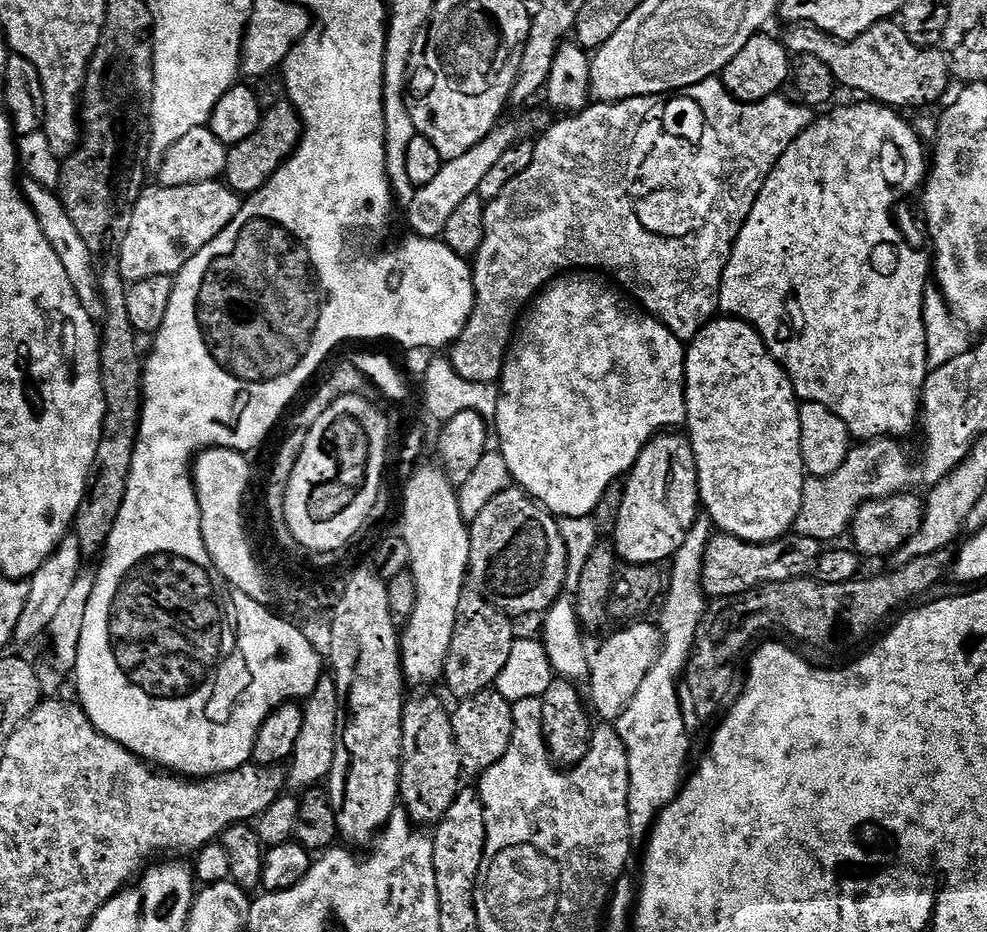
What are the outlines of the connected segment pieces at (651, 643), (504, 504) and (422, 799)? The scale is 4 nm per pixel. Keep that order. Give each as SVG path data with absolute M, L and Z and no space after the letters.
M632 622L621 632L616 632L604 645L601 646L590 660L590 685L592 684L592 700L590 696L590 704L600 715L599 719L604 722L615 721L617 716L621 716L625 706L634 698L634 694L638 694L638 686L642 686L642 678L646 678L646 674L650 670L650 666L656 661L656 657L661 652L661 636L660 630L655 623L644 624L648 622Z
M509 486L497 497L490 499L482 512L470 521L468 580L471 587L513 618L528 616L531 612L547 612L555 600L561 599L563 592L560 591L565 590L568 579L566 544L559 533L557 521L557 517L537 504L519 486Z
M420 690L417 696L409 695L404 701L404 717L402 718L402 754L400 755L400 798L403 811L417 826L435 826L450 810L450 802L454 802L462 787L462 769L460 755L454 738L452 712L444 709L444 704L432 693L432 690Z

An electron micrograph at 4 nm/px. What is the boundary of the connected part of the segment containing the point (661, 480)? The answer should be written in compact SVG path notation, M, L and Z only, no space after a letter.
M665 430L652 437L647 446L640 452L632 471L627 473L628 485L623 485L623 496L620 508L617 510L616 527L614 529L614 547L617 557L624 564L655 564L663 565L671 561L675 552L679 549L687 531L695 522L701 511L700 487L698 486L698 474L694 462L694 450L687 435L676 430Z

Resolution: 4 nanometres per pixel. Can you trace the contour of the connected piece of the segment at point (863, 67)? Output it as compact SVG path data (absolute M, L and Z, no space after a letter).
M889 18L887 20L879 20L874 26L870 26L870 30L866 30L862 35L856 36L852 40L837 40L836 37L826 34L822 30L818 30L813 24L794 24L785 27L784 36L782 35L782 43L788 49L792 56L801 56L802 54L810 54L810 58L818 58L826 66L830 66L830 74L836 79L837 85L841 89L849 88L852 92L861 92L861 97L867 98L869 101L878 104L887 104L889 108L897 110L905 110L904 108L912 108L915 104L932 104L944 91L948 88L948 80L950 81L950 65L947 55L939 47L933 46L930 48L923 48L914 42L910 42L910 38L906 34L906 30L895 19Z

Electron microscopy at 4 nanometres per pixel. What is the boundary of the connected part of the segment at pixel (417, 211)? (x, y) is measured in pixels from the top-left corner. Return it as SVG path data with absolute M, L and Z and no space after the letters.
M520 120L517 124L504 124L493 128L490 134L486 134L484 138L476 146L470 150L466 150L466 154L458 154L458 158L453 160L445 160L441 163L438 174L432 181L426 182L426 186L415 189L413 200L406 206L408 212L408 224L413 233L417 236L423 236L425 240L435 240L443 237L446 228L446 222L450 220L454 214L454 209L465 198L477 195L482 178L490 172L491 167L498 162L498 158L510 150L513 144L517 144L532 128L532 124L528 120Z

